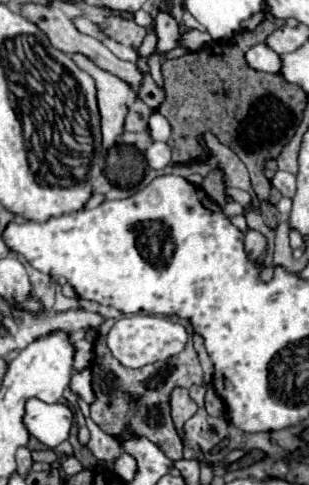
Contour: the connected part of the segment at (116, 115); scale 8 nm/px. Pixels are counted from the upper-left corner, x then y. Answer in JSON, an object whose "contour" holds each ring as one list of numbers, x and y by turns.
{"contour":[[71,54,71,60,85,70,97,84,97,106,101,114,101,134,103,134,103,148,115,146,117,138,123,134,123,120,127,114,127,98,129,98,129,84,125,80,117,80,111,72,97,68,93,60,81,54]]}

